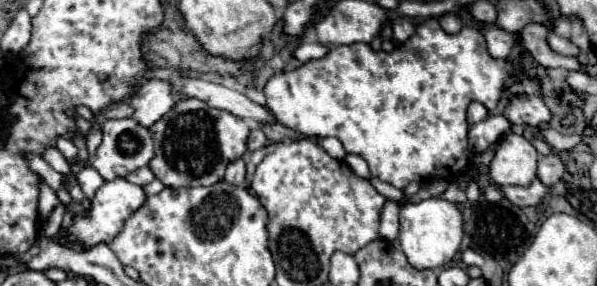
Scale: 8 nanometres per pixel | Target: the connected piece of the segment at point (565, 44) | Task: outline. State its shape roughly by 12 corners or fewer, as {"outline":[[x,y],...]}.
{"outline":[[554,33],[548,45],[560,55],[578,57],[580,49]]}

